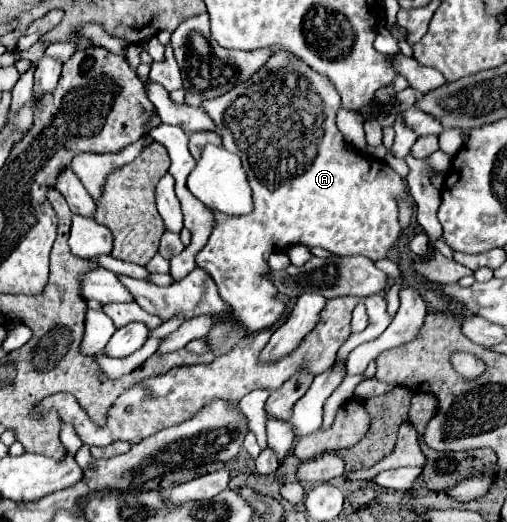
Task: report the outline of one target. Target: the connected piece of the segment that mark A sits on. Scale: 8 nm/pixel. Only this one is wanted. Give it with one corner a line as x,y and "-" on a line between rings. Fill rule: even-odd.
277,50
275,56
271,56
271,60
267,62
267,68
261,68
251,80
247,80
247,84
235,86
235,90
223,94
219,98
203,100
203,104
201,104
201,108
209,114
209,118
215,122
215,126
219,126
219,132
223,134
223,146
229,152
235,152
243,160
243,170
247,174
249,186
253,190
253,212
243,214
243,216
229,216
229,214
223,214
223,212
213,210
215,226
213,226
213,232
211,232
205,248
197,254
197,266
203,268
215,280
221,300
227,304
227,314
225,316
231,318
231,320
235,320
237,324
241,324
249,334
273,326
281,318
281,314
285,310
285,304
281,300
277,300
277,286
269,280
267,258
269,258
271,252
285,250
285,248
289,248
293,244
309,244
309,246
321,246
321,248
329,250
331,254
341,254
341,256
345,256
345,254
363,254
363,256
369,256
371,260
381,260
381,258
387,258
389,248
397,242
397,238
401,234
401,224
399,224
399,218
397,218
399,216
399,210
397,210
397,202
395,200
397,198
407,198
403,178
387,162
375,160
369,154
363,156
351,144
347,146
347,142
343,140
343,134
335,126
335,114
337,114
339,106
341,106
341,98
335,92
335,86
333,84
329,86
329,84
331,82
327,78
323,78
317,72
313,72
311,68
307,68
307,64
303,64
297,56
291,56
289,52

